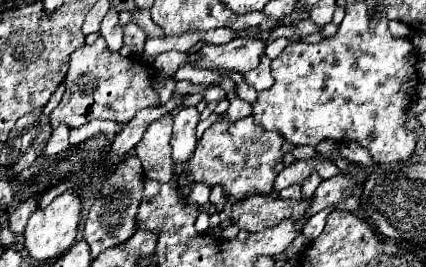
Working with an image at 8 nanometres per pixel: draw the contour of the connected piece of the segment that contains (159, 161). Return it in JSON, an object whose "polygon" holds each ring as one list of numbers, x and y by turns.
{"polygon":[[163,115,159,121,153,121,135,149,135,155,141,159,145,175,149,179,159,179,161,183,169,183,173,179,169,145,171,127,173,119,169,115]]}

